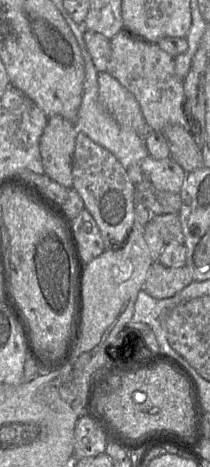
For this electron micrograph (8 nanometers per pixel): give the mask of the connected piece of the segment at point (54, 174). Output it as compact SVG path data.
M54 115L48 117L39 141L45 174L67 189L73 186L72 163L77 133L71 121Z

